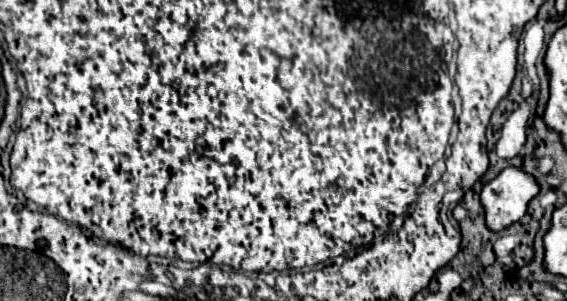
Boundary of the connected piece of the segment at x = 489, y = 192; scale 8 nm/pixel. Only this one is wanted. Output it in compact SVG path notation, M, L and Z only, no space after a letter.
M509 166L497 178L487 182L481 192L485 222L489 230L503 230L525 216L527 204L539 194L535 176L523 168Z

